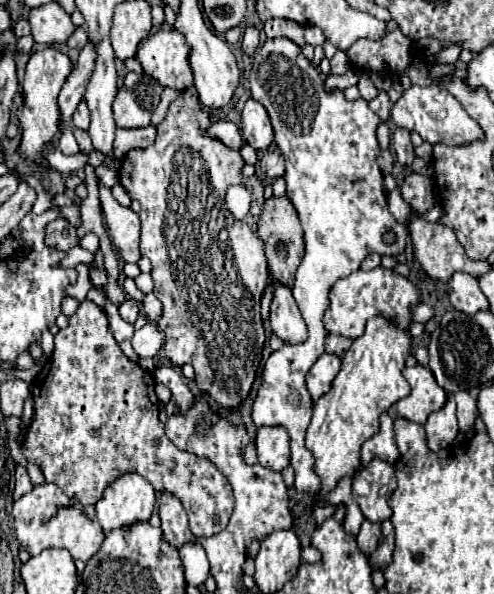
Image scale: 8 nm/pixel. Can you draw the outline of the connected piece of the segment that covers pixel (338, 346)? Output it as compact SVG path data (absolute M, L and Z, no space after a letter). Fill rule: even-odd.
M329 334L327 340L325 340L325 352L327 354L337 354L339 358L345 356L345 350L349 350L349 346L351 346L351 340L343 338L343 336L337 336L337 334Z

